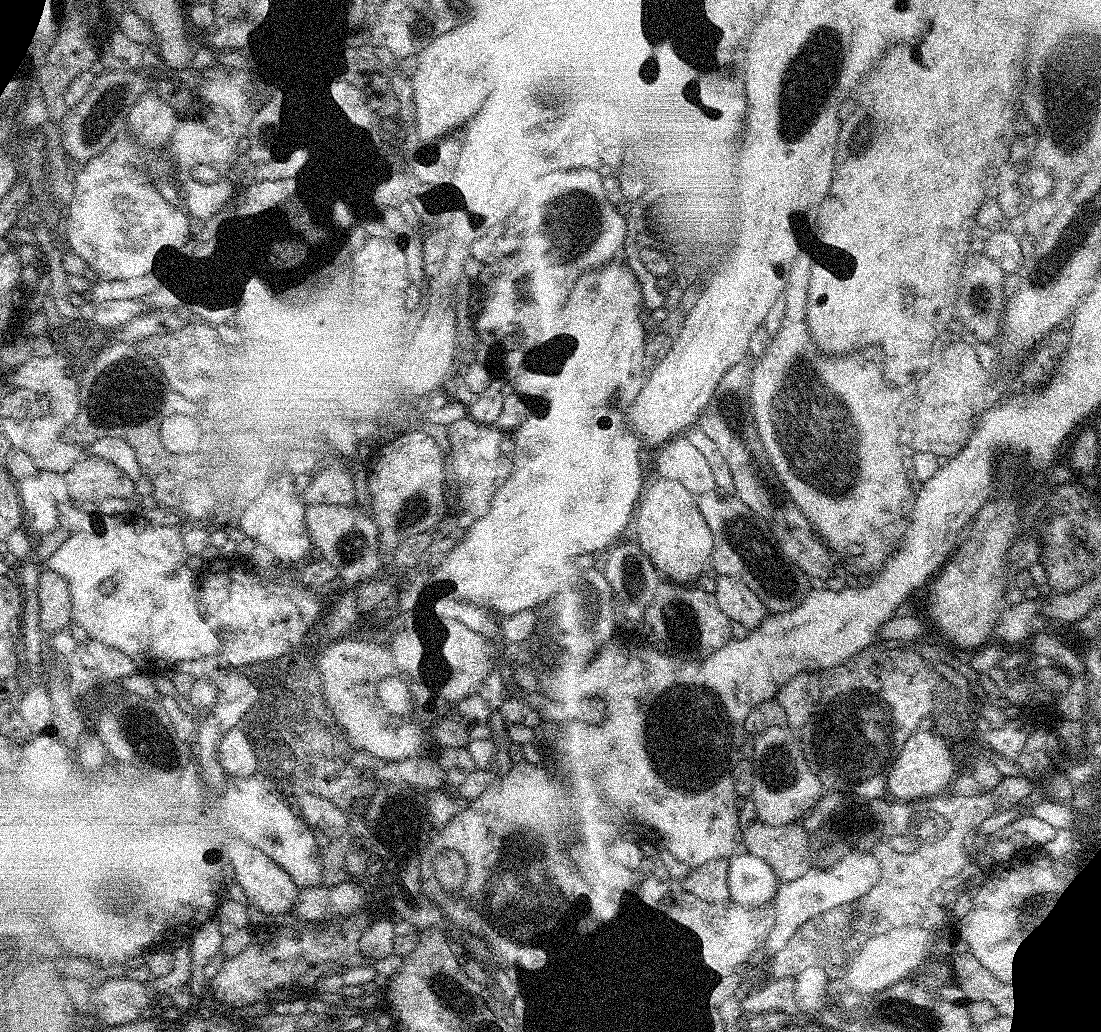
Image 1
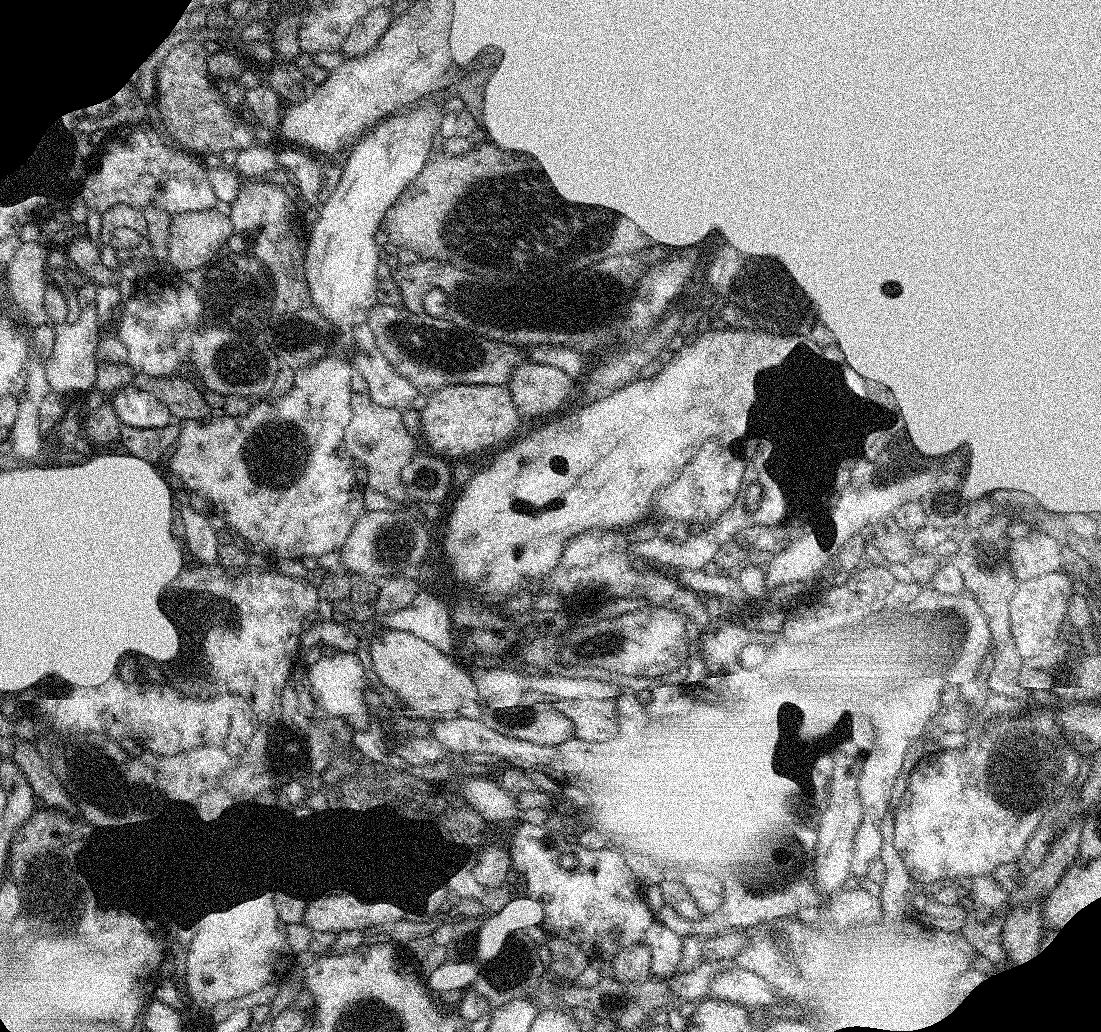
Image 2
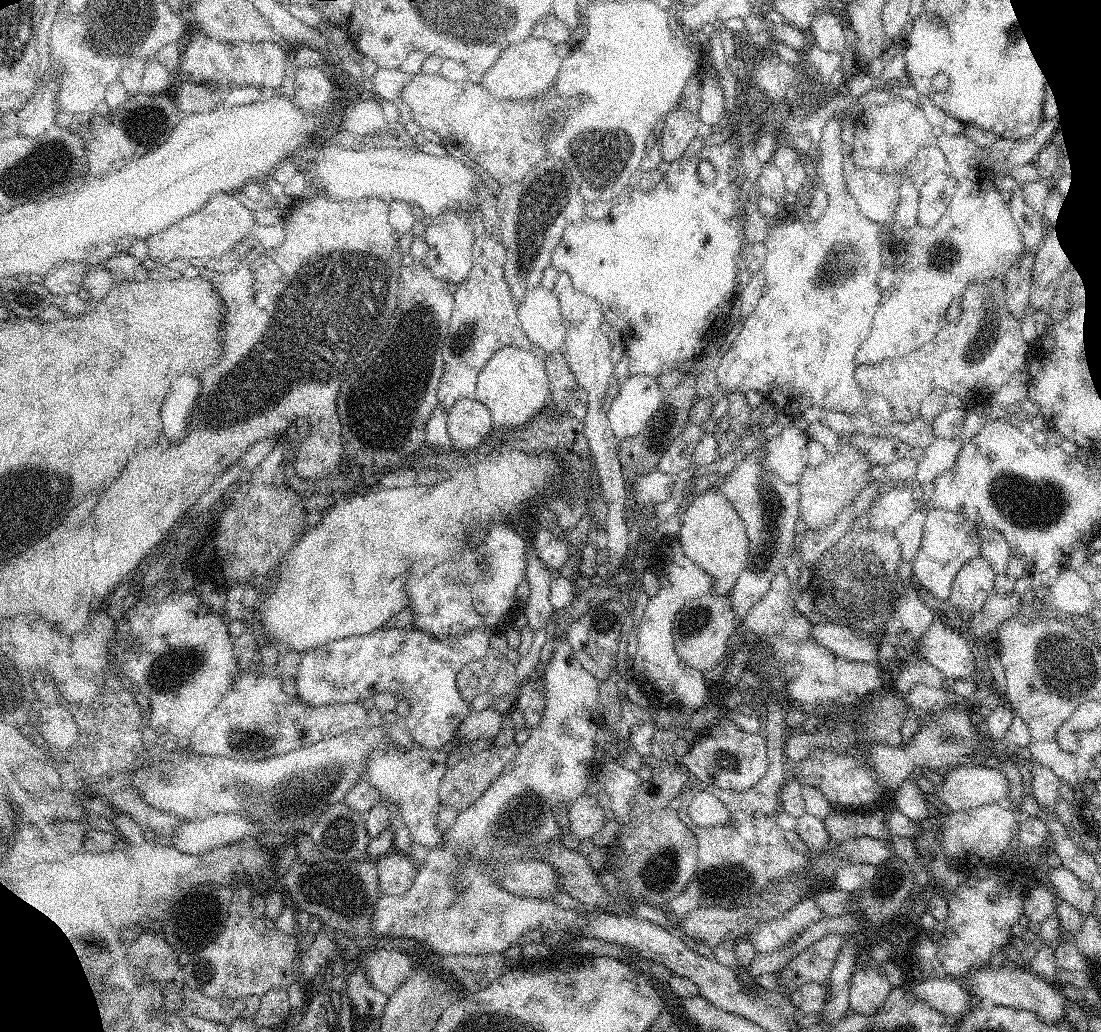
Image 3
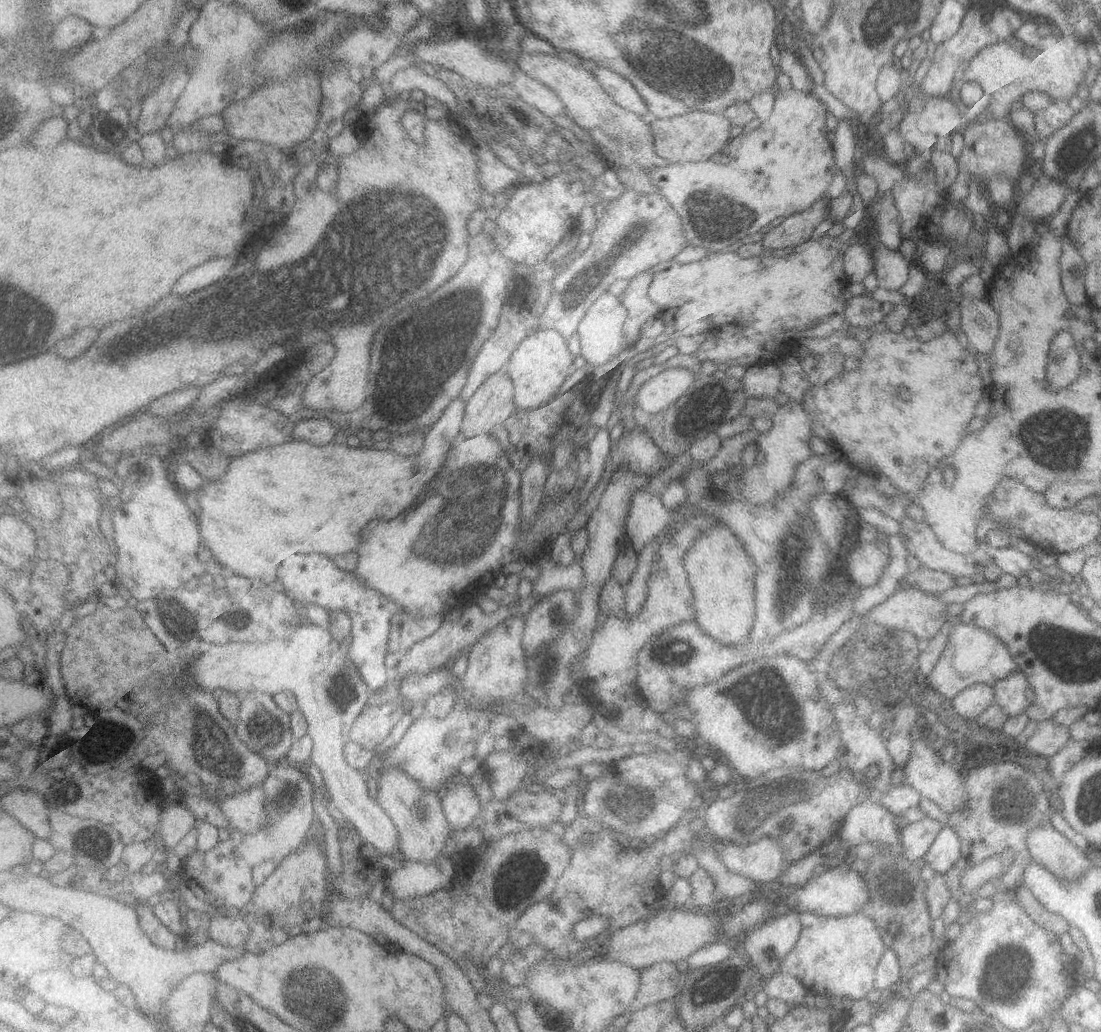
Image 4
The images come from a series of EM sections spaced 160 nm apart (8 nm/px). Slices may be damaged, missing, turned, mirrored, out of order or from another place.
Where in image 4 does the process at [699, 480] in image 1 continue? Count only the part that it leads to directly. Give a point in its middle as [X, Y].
[493, 405]

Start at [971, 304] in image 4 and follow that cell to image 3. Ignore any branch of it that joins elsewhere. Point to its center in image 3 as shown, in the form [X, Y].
[877, 196]

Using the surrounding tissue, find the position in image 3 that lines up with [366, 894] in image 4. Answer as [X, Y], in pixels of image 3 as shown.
[503, 936]

